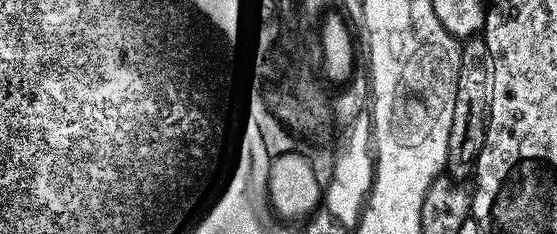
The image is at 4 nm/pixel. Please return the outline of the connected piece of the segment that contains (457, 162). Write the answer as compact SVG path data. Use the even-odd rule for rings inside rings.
M482 35L472 36L464 39L461 44L461 66L459 67L459 73L457 74L457 106L453 106L453 126L449 130L449 146L447 147L447 166L446 171L450 173L454 179L463 182L472 175L475 159L477 154L481 150L481 146L485 142L487 137L487 120L491 117L491 87L493 86L493 54L489 54L489 46L483 41Z

